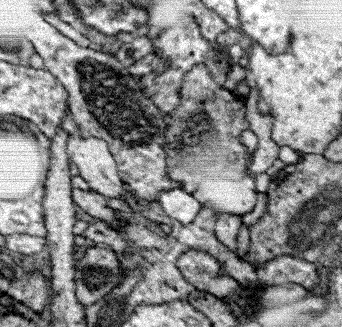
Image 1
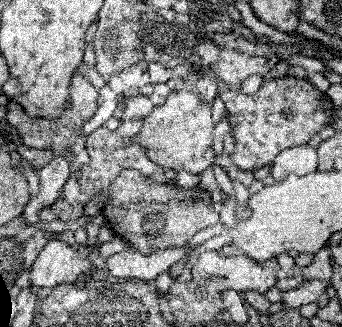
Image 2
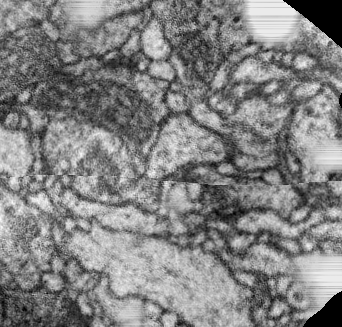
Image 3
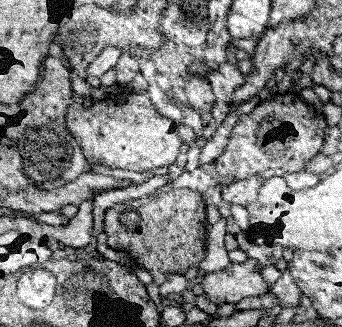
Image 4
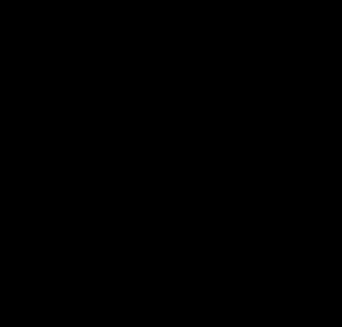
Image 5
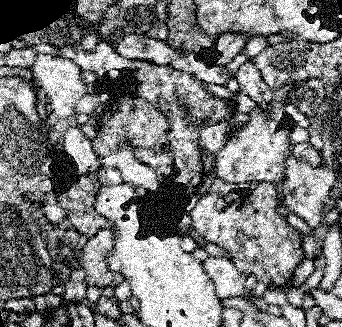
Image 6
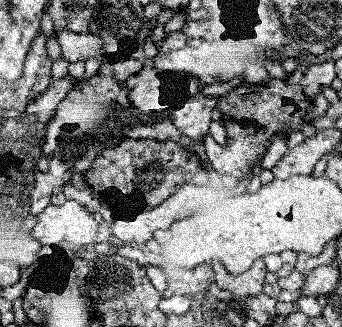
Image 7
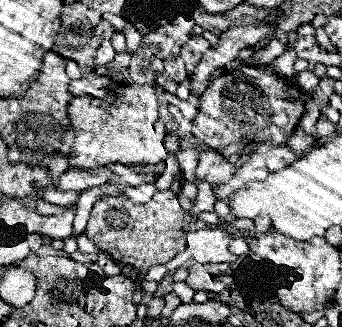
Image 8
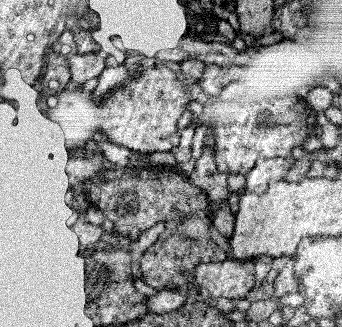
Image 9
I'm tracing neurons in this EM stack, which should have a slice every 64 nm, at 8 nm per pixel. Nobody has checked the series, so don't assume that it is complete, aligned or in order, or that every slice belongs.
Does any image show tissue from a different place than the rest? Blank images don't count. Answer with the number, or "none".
1

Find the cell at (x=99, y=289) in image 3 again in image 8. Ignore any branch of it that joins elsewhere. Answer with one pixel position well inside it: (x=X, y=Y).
(x=200, y=247)

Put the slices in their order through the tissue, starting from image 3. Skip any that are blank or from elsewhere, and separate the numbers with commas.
3, 7, 6, 2, 9, 4, 8

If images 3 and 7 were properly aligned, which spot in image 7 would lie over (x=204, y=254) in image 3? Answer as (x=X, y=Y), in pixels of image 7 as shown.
(x=269, y=182)

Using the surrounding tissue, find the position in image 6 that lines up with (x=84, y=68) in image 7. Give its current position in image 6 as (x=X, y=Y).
(x=235, y=89)

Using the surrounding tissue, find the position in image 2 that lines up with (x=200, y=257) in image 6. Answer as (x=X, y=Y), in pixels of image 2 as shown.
(x=273, y=176)

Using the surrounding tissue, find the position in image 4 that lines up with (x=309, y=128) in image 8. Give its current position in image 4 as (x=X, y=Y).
(x=329, y=157)

